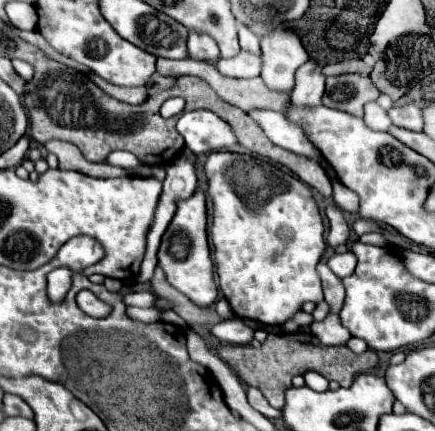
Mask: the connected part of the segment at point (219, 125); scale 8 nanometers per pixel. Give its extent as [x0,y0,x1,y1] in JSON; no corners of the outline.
[177,110,237,154]

